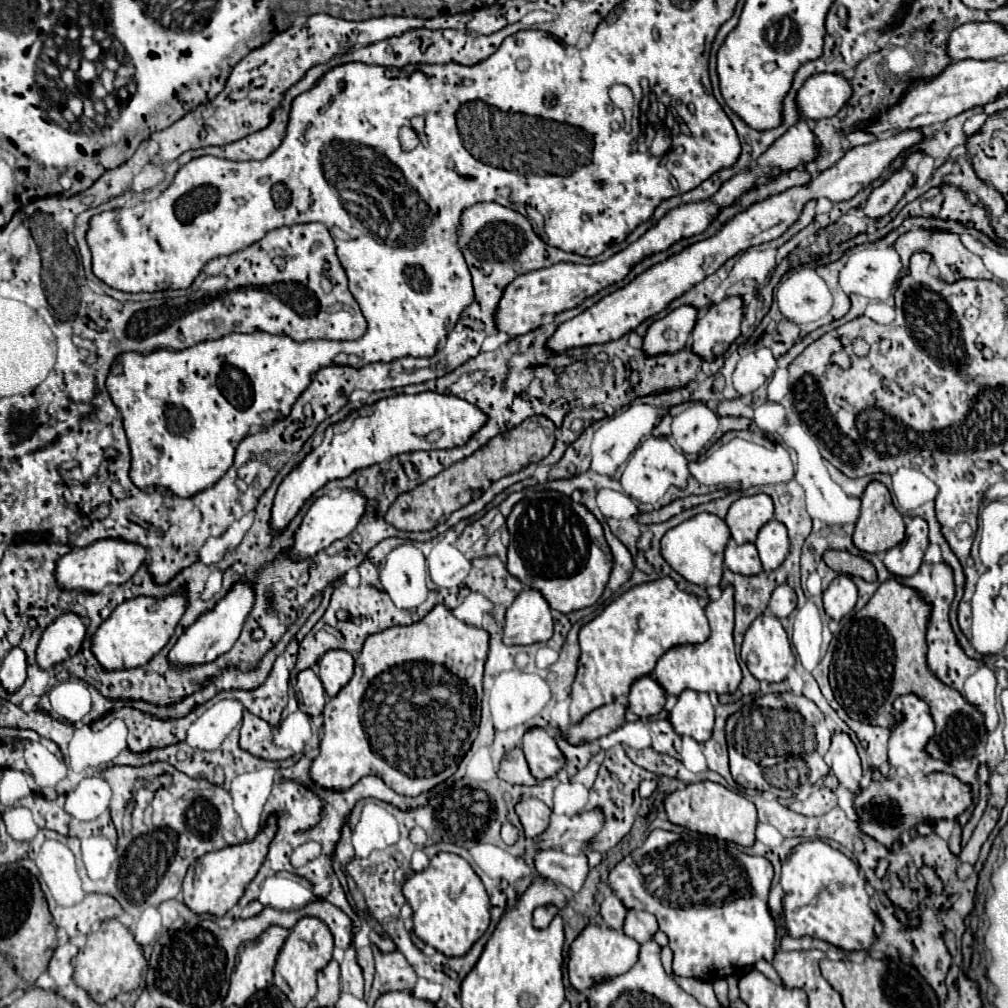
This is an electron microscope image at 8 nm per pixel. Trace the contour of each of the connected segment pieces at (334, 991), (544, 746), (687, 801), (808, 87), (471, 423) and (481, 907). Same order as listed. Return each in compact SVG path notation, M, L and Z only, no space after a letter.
M330 961L320 973L318 973L318 995L316 1001L320 1007L332 1007L336 1005L340 997L340 965L338 961Z
M532 727L524 733L522 751L532 775L538 781L554 777L564 767L564 755L560 753L554 737L542 727Z
M700 781L670 793L664 799L664 809L674 825L682 825L690 831L698 831L704 835L712 835L718 839L734 841L740 845L754 843L754 829L756 829L756 807L744 795L722 787L720 783Z
M834 73L812 75L796 95L800 119L818 121L824 117L834 117L850 99L850 95L852 87L844 77Z
M418 393L418 395L392 395L356 409L346 423L334 423L326 429L322 445L312 449L298 467L294 467L278 487L272 511L272 527L280 531L294 519L300 507L310 495L322 489L328 481L344 479L362 467L382 463L388 457L408 453L408 451L428 451L428 449L450 449L466 443L478 427L486 423L486 415L478 411L472 403L466 403L454 395L440 393Z
M434 855L424 871L404 881L402 893L414 911L414 933L444 955L464 955L488 929L490 899L480 877L460 855Z

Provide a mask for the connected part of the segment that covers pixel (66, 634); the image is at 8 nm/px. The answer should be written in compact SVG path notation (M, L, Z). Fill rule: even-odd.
M64 613L60 615L50 627L46 627L36 659L40 667L54 667L56 663L66 661L68 657L76 655L82 647L82 641L86 637L86 623L76 613Z

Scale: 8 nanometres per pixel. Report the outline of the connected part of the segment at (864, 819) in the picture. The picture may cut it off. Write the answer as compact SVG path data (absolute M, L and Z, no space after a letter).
M916 693L900 695L894 701L894 709L902 713L902 721L890 729L888 761L890 771L882 779L872 779L866 789L854 797L854 811L864 835L870 835L886 849L892 851L894 843L904 835L916 831L918 825L936 823L942 819L958 819L972 805L972 787L948 773L926 773L926 761L930 759L926 745L934 735L934 719L930 705Z

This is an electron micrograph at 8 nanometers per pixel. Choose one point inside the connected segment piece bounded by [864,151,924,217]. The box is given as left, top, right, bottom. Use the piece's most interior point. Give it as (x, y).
(882, 200)

